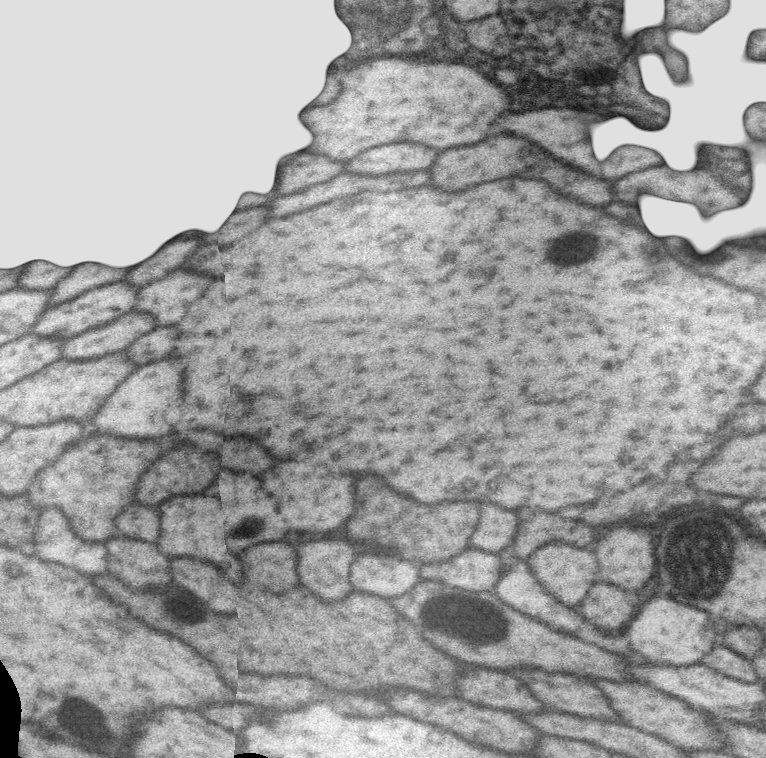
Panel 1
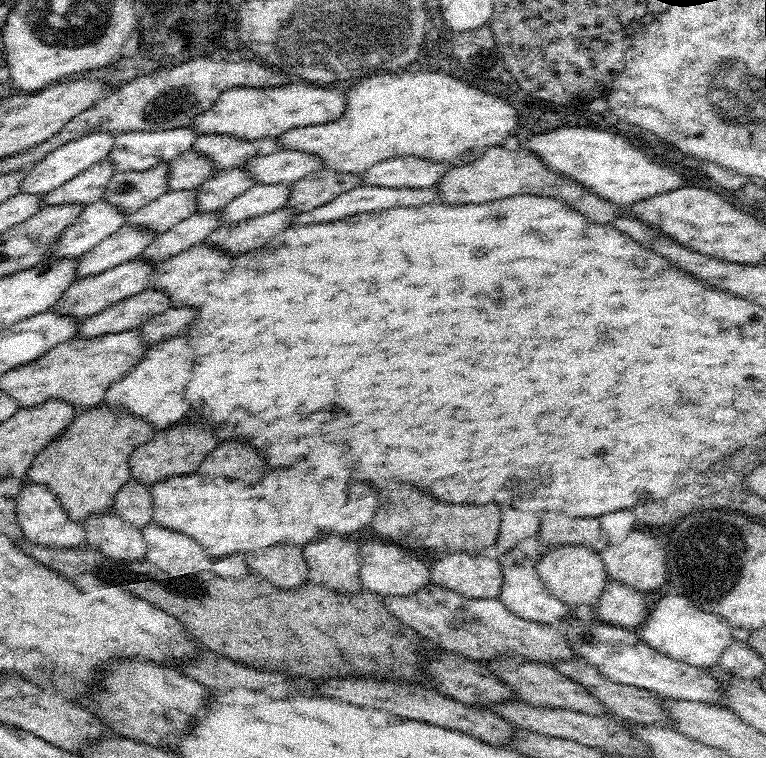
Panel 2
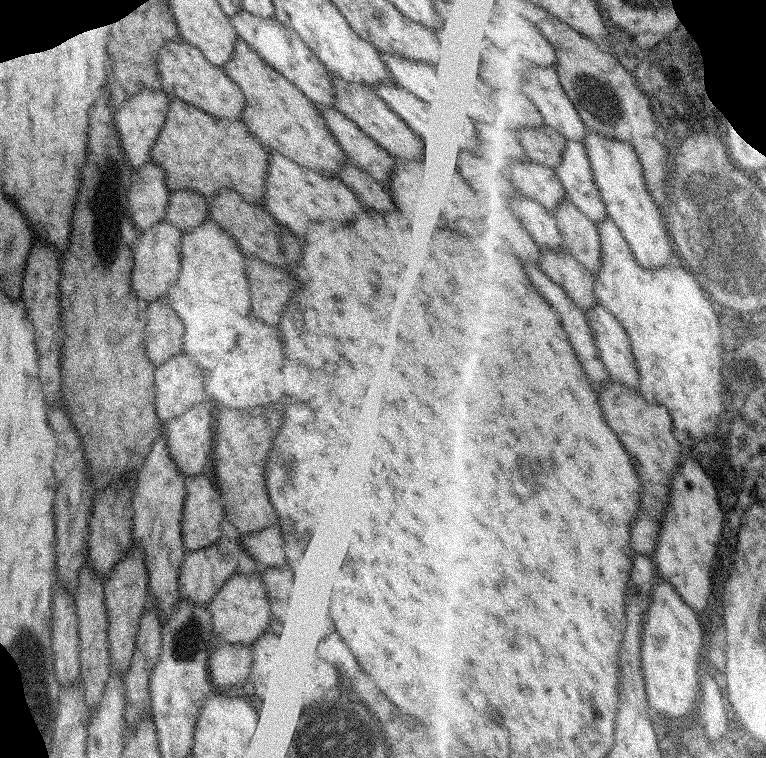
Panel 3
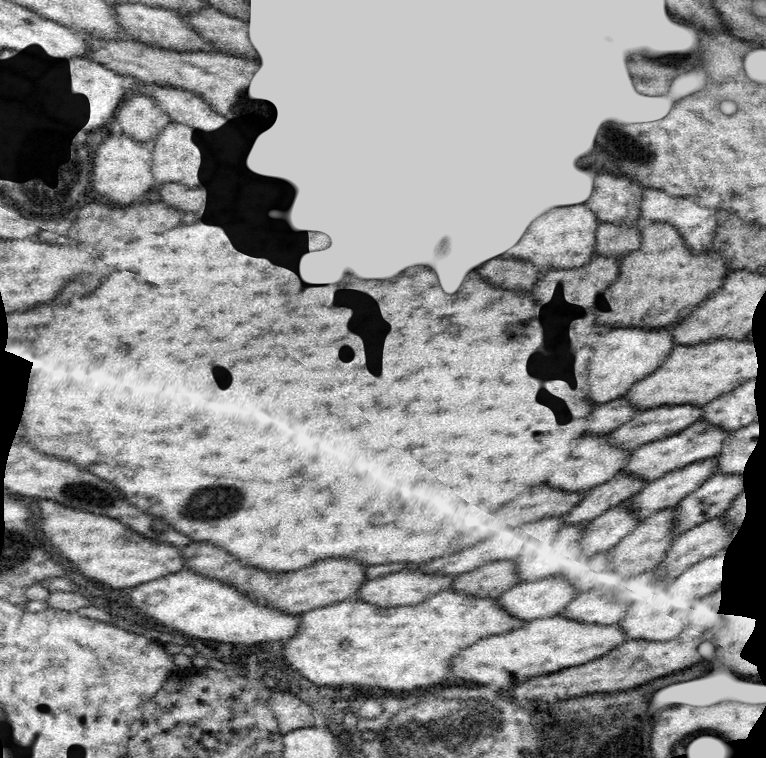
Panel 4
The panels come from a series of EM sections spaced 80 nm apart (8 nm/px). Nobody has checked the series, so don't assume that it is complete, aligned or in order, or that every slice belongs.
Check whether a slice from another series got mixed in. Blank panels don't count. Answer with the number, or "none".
none

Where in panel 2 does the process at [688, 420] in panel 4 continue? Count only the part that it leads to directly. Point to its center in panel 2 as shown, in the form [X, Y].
[130, 314]

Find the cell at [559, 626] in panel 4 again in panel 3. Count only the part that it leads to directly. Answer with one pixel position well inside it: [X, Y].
[615, 166]

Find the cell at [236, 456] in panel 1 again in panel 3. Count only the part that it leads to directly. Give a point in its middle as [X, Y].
[271, 288]

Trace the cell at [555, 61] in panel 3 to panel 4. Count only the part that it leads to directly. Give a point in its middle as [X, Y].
[706, 576]

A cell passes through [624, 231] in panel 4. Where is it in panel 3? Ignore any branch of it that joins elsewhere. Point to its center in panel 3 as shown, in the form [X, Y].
[185, 210]

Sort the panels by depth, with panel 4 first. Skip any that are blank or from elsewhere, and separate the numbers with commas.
4, 1, 2, 3

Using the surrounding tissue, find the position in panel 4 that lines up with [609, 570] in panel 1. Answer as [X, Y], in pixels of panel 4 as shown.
[140, 161]

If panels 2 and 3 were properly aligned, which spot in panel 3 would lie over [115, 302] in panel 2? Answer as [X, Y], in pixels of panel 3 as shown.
[350, 116]

